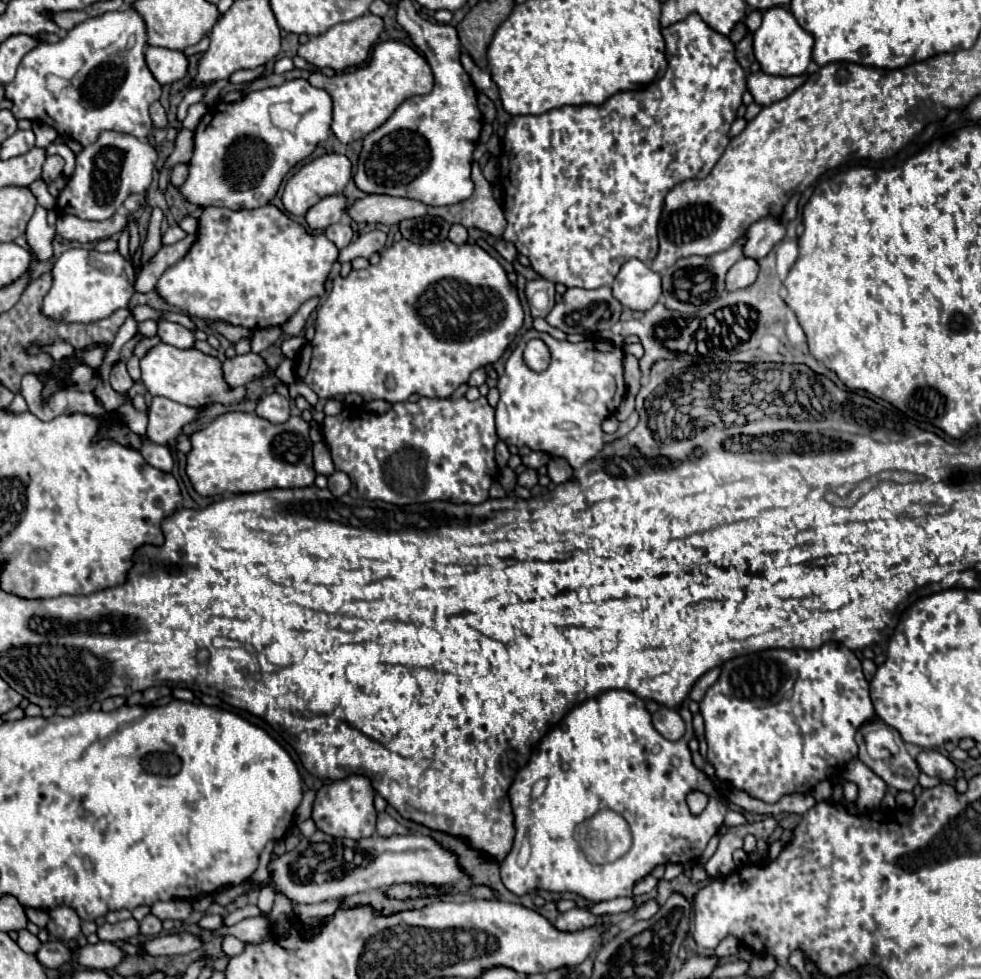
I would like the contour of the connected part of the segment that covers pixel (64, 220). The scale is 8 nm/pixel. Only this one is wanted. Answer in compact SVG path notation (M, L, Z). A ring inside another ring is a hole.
M61 215L57 219L55 231L67 241L79 241L79 243L91 243L109 239L115 233L119 233L127 223L127 215L113 215L113 219L107 221L85 221L77 219L73 215Z

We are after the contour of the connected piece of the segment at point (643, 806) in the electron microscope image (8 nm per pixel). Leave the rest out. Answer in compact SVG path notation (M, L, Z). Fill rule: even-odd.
M605 691L577 705L573 711L569 711L569 715L565 715L565 719L561 719L561 723L557 723L541 737L541 741L531 753L527 767L519 771L513 787L509 789L517 829L513 847L501 861L501 881L509 891L513 891L515 895L525 895L529 891L545 889L555 893L577 893L591 903L609 901L617 897L629 897L633 885L645 875L649 875L657 865L689 863L703 853L707 841L719 831L719 825L723 825L727 803L713 789L705 773L693 765L691 751L687 747L687 741L693 737L693 715L688 708L681 707L680 710L680 716L686 725L685 734L677 741L667 741L655 731L651 715L645 709L643 701L637 699L637 695L629 695L629 691ZM543 777L547 779L547 787L539 799L533 799L531 789ZM691 789L701 789L709 795L709 805L697 817L689 813L685 801ZM601 809L613 809L629 823L633 833L633 845L621 859L605 865L593 865L573 841L573 827L593 817ZM525 837L529 837L531 857L527 865L521 867L517 865L517 853Z

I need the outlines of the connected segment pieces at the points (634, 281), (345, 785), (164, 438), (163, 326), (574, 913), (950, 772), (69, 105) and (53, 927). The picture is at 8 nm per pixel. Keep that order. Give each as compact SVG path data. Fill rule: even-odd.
M627 261L611 285L613 297L627 309L647 311L661 297L661 275L643 261Z
M349 777L325 785L317 791L317 799L313 805L313 821L317 829L349 839L371 837L375 831L375 809L373 809L373 787L365 777Z
M153 397L149 407L149 427L147 435L153 443L175 441L183 427L193 423L205 407L187 407L165 397Z
M157 321L159 325L159 337L163 343L169 343L173 347L179 347L179 349L191 349L195 345L195 337L189 329L177 325L177 323L171 323L171 321Z
M575 907L575 909L569 909L565 913L559 913L555 927L559 931L579 931L579 929L595 925L595 923L597 923L597 917L591 911Z
M921 751L917 755L917 763L923 773L927 773L929 777L939 777L941 781L951 781L957 773L955 763L939 751Z
M123 9L115 13L105 13L101 17L85 19L83 23L69 29L57 43L39 43L23 57L15 79L3 85L5 99L13 103L11 113L15 115L17 121L21 119L41 121L53 127L59 135L67 135L79 141L81 145L95 143L101 131L119 131L125 135L133 135L137 139L145 139L153 129L153 121L149 117L149 105L161 97L161 85L155 81L145 63L143 55L145 47L147 47L145 23L133 9ZM49 75L63 79L59 81L61 85L51 91L47 87Z
M57 907L49 913L49 923L47 931L61 939L61 941L71 941L81 933L81 919L71 907Z

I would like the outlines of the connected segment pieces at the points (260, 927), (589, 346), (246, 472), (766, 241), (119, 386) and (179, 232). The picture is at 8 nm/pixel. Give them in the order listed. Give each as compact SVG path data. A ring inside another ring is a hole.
M251 917L239 921L235 927L221 927L217 935L235 935L243 943L263 943L271 933L271 923L265 917Z
M529 329L521 341L517 343L515 351L505 363L505 371L499 377L497 389L501 391L501 399L497 403L497 435L507 445L529 445L533 451L543 451L555 457L563 457L571 463L573 469L585 465L589 459L593 459L601 447L615 439L615 435L607 435L601 429L601 423L613 415L627 391L623 381L623 349L607 343L607 341L583 341L583 343L569 343L569 341L557 341L547 333L537 333L535 329ZM531 339L543 339L551 353L551 363L545 371L535 373L531 371L523 361L523 347Z
M223 413L207 429L201 429L191 435L193 449L187 455L187 475L195 491L203 497L223 495L223 493L253 493L265 489L295 489L311 487L315 483L313 469L313 443L309 439L309 423L303 417L289 417L285 423L273 425L255 413Z
M779 217L761 219L745 231L743 257L755 259L755 261L763 259L783 237L785 237L785 225L779 223Z
M119 361L119 363L113 367L111 377L109 377L109 383L111 383L111 387L113 387L115 391L119 391L119 393L125 393L125 391L133 385L133 379L129 377L123 361Z
M174 224L170 226L165 233L163 233L163 243L165 245L173 245L173 243L177 243L179 239L183 239L186 237L186 233L179 227L178 224Z

